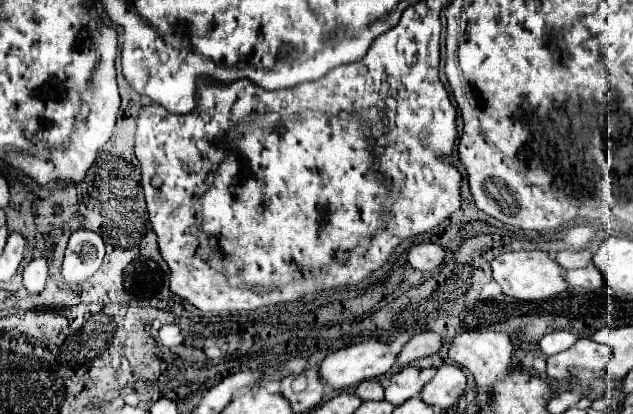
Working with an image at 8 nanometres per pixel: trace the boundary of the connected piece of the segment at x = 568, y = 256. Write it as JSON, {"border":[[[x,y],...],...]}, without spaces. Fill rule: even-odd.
{"border":[[[582,249],[582,251],[560,251],[560,253],[556,253],[556,261],[558,261],[558,265],[564,271],[578,269],[578,267],[586,267],[592,261],[592,253],[588,249]]]}

